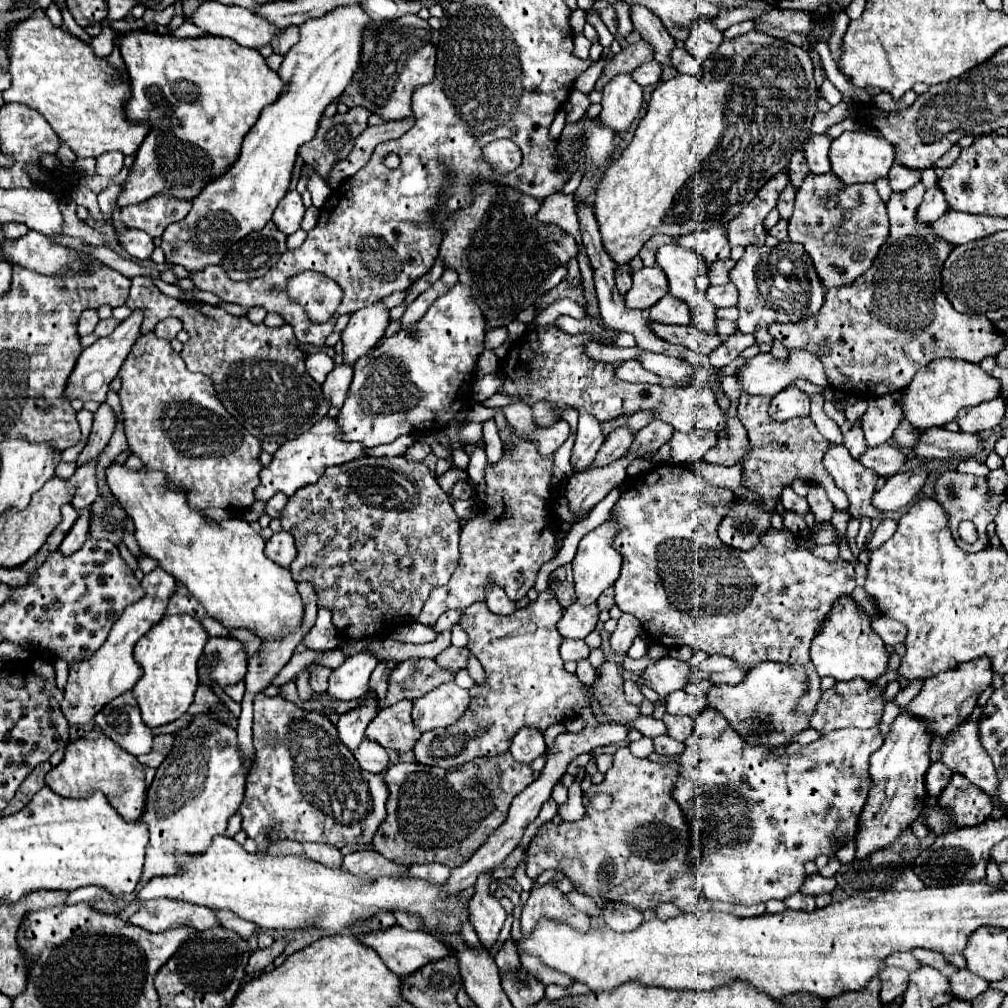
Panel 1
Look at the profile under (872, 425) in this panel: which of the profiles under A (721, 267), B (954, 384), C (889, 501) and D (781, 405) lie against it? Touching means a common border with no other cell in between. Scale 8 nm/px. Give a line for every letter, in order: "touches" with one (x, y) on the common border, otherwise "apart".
A: apart
B: touches (902, 404)
C: apart
D: apart

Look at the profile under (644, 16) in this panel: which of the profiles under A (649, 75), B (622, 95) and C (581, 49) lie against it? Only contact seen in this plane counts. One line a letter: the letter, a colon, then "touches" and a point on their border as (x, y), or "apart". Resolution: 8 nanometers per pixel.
A: touches (661, 67)
B: apart
C: apart

